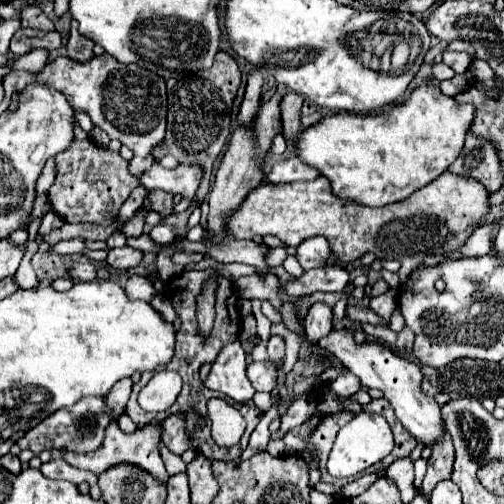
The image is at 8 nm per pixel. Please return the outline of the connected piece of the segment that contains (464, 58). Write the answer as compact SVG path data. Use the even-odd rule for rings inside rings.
M447 50L447 52L443 52L443 62L447 66L451 66L457 74L461 74L461 72L465 72L469 68L471 58L469 58L467 52L449 52Z

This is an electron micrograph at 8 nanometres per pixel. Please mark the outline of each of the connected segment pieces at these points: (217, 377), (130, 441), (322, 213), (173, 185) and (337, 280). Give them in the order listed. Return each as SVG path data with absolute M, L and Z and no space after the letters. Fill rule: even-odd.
M239 340L227 344L217 360L211 364L209 378L205 382L207 388L219 390L225 396L233 398L235 402L249 402L255 394L247 374L247 360L245 360L245 350L239 344Z
M111 422L111 426L107 428L103 446L99 450L93 450L91 454L71 454L71 452L65 452L63 458L71 466L83 468L83 470L91 470L93 474L101 474L109 466L115 466L115 464L121 464L121 462L139 464L143 470L151 472L161 482L167 482L169 480L169 474L167 474L167 470L163 466L163 460L161 460L161 454L159 454L159 444L161 444L161 438L159 438L159 422L151 422L151 424L143 426L143 428L137 428L135 434L123 434L123 430L119 430L117 422Z
M445 172L403 202L369 208L335 198L327 178L319 176L313 182L267 184L255 188L241 208L227 216L227 228L239 240L271 234L285 246L299 246L311 236L325 236L343 264L349 264L367 252L373 252L377 258L399 260L399 280L403 282L411 270L423 264L425 256L447 258L451 252L459 250L479 226L481 218L491 210L489 196L491 192L473 178L459 178L457 174Z
M153 164L141 178L141 184L151 184L155 190L165 190L169 194L181 194L183 200L193 200L203 172L199 166L179 166L179 168L161 168Z
M327 264L323 268L307 270L301 278L285 286L287 296L307 296L315 292L343 292L349 282L349 272L341 264Z

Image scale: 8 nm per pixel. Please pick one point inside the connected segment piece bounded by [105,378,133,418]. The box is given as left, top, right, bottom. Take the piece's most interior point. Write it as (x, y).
(117, 398)

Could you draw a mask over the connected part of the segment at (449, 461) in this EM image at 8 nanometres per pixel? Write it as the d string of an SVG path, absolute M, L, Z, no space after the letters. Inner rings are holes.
M447 434L441 442L437 442L433 448L433 454L429 458L429 464L427 464L427 474L423 478L423 484L421 484L421 492L429 498L431 496L431 490L441 482L441 480L449 480L451 478L451 470L453 470L453 442L451 442L451 436Z

